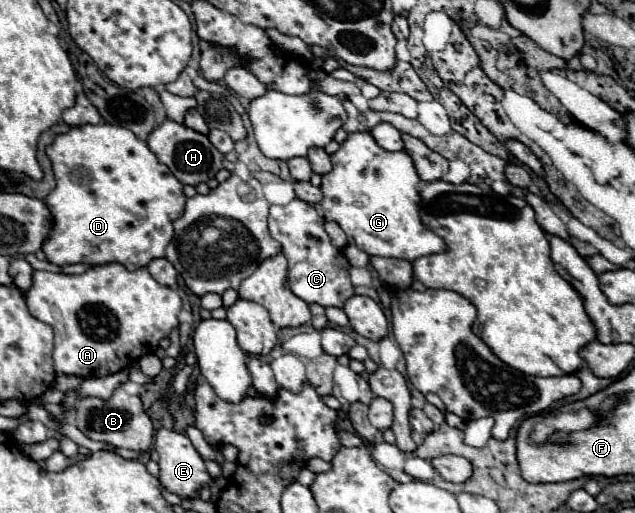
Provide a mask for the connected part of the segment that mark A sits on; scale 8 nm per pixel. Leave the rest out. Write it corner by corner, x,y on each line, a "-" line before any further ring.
122,264
92,266
80,276
38,270
34,272
32,288
26,292
26,304
28,304
28,312
34,318
50,324
54,330
56,374
74,374
80,378
114,374
128,368
142,356
154,354
158,342
178,326
178,312
182,308
182,300
178,292
158,284
146,268
138,268
130,272

